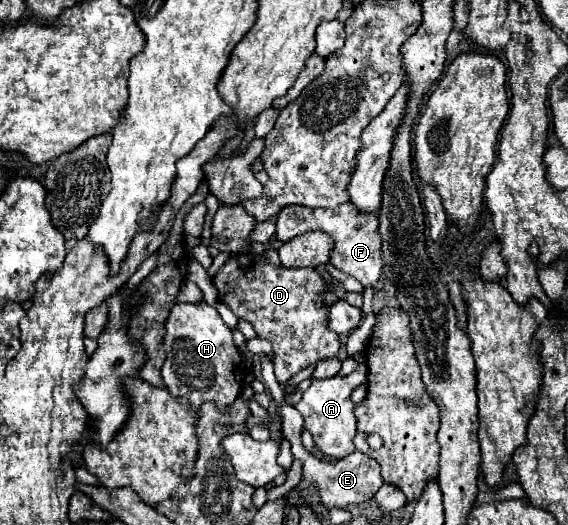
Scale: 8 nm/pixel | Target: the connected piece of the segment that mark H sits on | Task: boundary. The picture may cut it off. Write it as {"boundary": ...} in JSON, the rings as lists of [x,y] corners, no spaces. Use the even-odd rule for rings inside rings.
{"boundary":[[[176,304],[166,322],[164,338],[166,362],[162,378],[174,398],[186,398],[190,406],[200,408],[204,402],[216,402],[226,410],[240,394],[244,370],[242,356],[232,342],[232,332],[216,312],[216,308],[202,304]]]}

